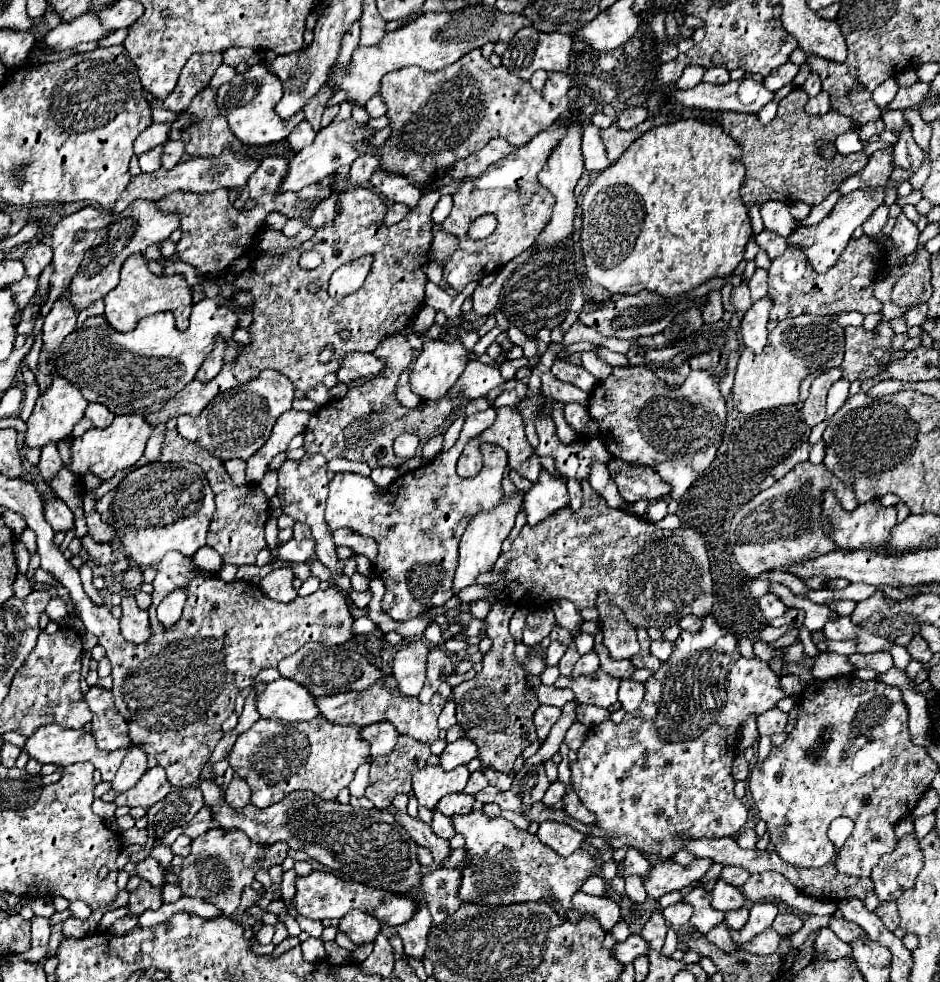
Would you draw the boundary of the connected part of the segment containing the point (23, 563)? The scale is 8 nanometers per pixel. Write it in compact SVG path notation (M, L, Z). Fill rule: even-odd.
M16 540L14 544L14 553L19 570L18 572L25 575L29 566L30 552L21 541Z

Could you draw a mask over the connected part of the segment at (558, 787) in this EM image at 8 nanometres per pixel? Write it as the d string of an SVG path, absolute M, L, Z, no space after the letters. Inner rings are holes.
M553 782L551 786L549 786L549 790L545 792L545 796L543 796L543 804L547 804L547 806L555 806L561 798L563 798L563 794L565 794L565 784L563 782Z

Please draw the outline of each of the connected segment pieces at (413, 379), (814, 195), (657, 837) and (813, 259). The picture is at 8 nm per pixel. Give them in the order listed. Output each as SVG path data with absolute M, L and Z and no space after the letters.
M427 340L423 352L411 366L409 386L423 400L439 400L457 382L469 350L457 340L453 344L443 340Z
M793 88L787 98L779 102L777 116L769 124L761 124L757 114L741 114L741 112L721 112L717 118L707 118L719 124L735 142L739 142L743 150L743 164L747 168L747 182L741 190L741 198L745 206L765 204L769 200L779 200L785 204L805 202L809 206L821 204L839 184L847 178L857 174L861 168L867 166L867 156L859 154L837 154L831 160L819 156L815 140L835 140L839 134L853 130L853 122L829 110L823 116L807 116L805 114L806 99L809 99L803 88Z
M707 614L707 616L701 618L701 630L699 632L683 630L681 636L677 638L677 642L673 644L673 654L669 656L669 660L663 662L661 668L657 672L653 672L649 676L649 680L645 682L645 698L643 698L641 706L635 712L625 714L621 724L615 724L615 722L607 720L607 722L601 722L597 726L593 726L589 730L587 738L585 738L583 746L577 752L577 760L569 762L573 792L581 798L585 808L597 816L595 826L599 826L601 830L607 832L607 836L603 838L605 844L611 846L613 850L617 850L617 848L637 848L639 852L653 854L661 860L671 860L679 850L683 850L683 840L687 840L687 838L693 838L693 840L695 838L725 838L725 836L737 834L743 828L743 824L747 822L747 808L743 806L741 800L735 798L735 794L733 794L735 780L731 778L731 764L733 764L733 748L735 748L737 730L739 730L741 722L747 716L751 716L751 714L759 716L759 714L775 708L777 702L785 696L787 694L779 686L779 676L769 668L769 664L759 660L757 656L753 656L753 658L741 656L741 652L737 648L737 638L731 632L727 632L725 628L721 628L713 614Z
M895 166L895 168L893 168L893 174L891 174L891 178L889 178L886 185L886 199L885 188L855 190L855 192L851 192L851 194L847 194L847 196L841 196L839 202L835 204L835 208L831 210L831 214L829 214L823 222L819 222L817 226L799 226L799 228L795 228L793 234L787 238L787 244L801 248L801 250L805 252L809 264L815 268L815 272L827 272L829 268L835 266L835 262L837 262L839 256L843 254L843 250L845 250L845 246L847 246L847 242L849 242L853 230L855 230L857 226L861 226L861 224L873 214L873 210L879 208L883 202L885 202L885 206L891 206L891 204L896 202L898 199L897 183L900 181L903 182L905 178L909 178L909 170L901 170L901 168Z

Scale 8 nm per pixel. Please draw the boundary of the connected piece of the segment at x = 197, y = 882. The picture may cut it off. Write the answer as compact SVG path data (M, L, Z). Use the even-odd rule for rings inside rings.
M209 830L203 836L197 836L191 844L191 854L181 864L181 890L185 896L203 898L205 902L215 904L225 916L231 916L235 908L239 906L239 896L245 886L251 886L255 880L255 872L259 868L269 870L273 864L281 864L287 856L289 846L285 842L271 844L267 850L261 844L251 842L241 830ZM259 856L265 858L261 862L255 862Z

